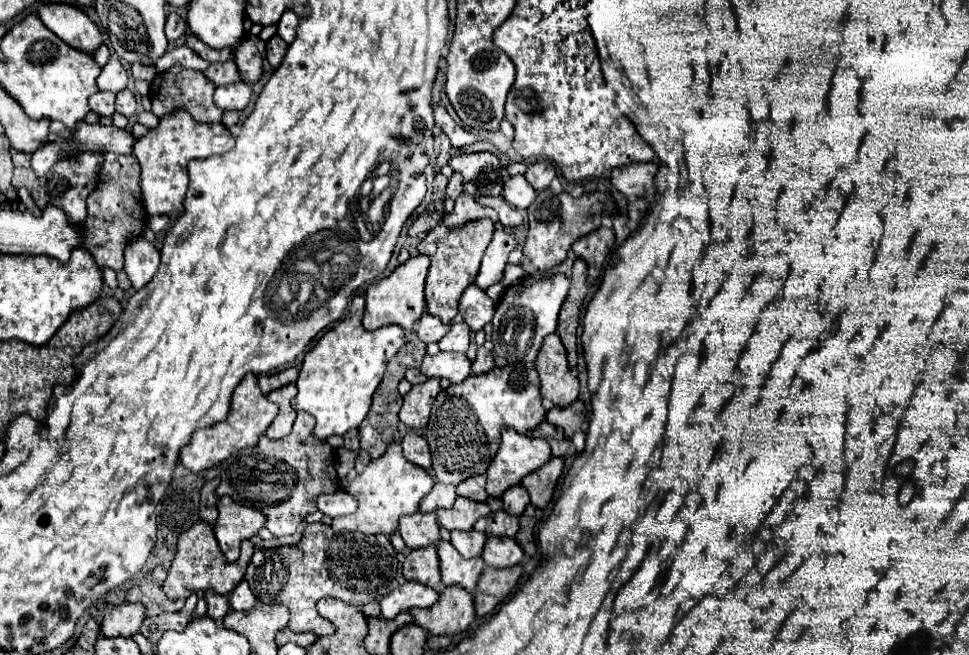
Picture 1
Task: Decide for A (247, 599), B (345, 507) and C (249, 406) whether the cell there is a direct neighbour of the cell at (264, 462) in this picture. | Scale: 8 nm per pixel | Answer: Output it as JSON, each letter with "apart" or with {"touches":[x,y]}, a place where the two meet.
{"A":"apart","B":{"touches":[323,493]},"C":{"touches":[242,449]}}

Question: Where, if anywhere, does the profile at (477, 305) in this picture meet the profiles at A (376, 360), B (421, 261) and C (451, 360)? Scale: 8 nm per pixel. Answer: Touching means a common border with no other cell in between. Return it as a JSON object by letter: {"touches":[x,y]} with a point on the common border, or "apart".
{"A":"apart","B":"apart","C":"apart"}

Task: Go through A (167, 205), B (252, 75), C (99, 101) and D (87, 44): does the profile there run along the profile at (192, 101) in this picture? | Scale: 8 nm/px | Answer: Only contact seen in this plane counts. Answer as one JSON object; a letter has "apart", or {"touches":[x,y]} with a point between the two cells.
{"A":{"touches":[190,115]},"B":"apart","C":"apart","D":"apart"}

